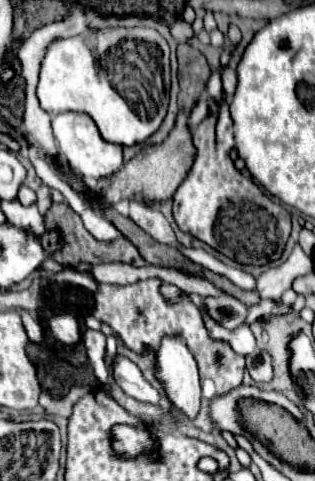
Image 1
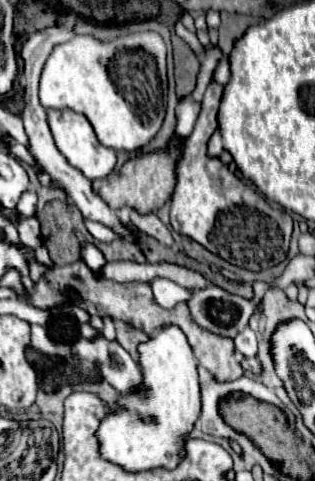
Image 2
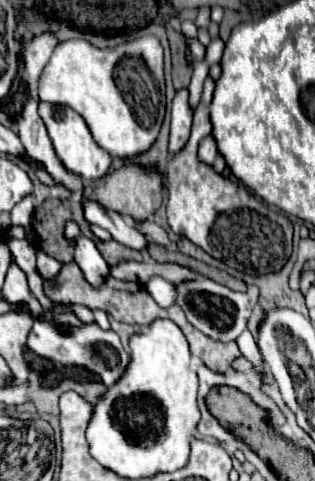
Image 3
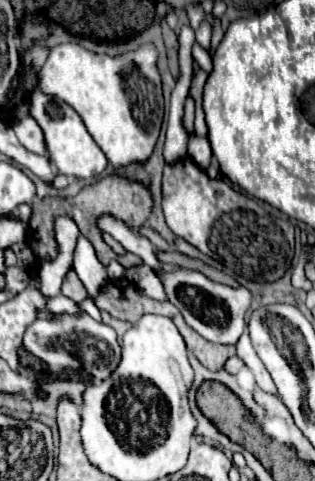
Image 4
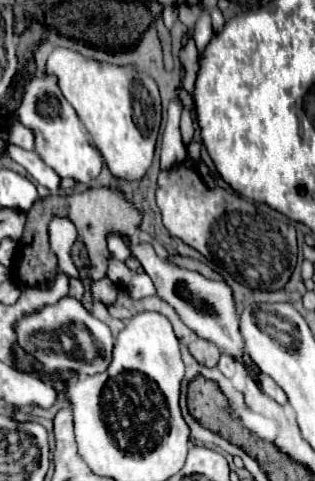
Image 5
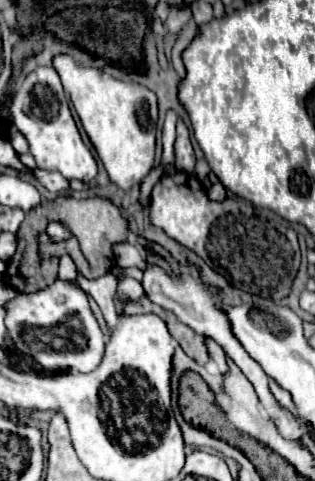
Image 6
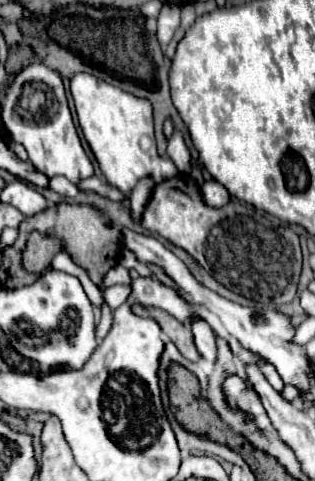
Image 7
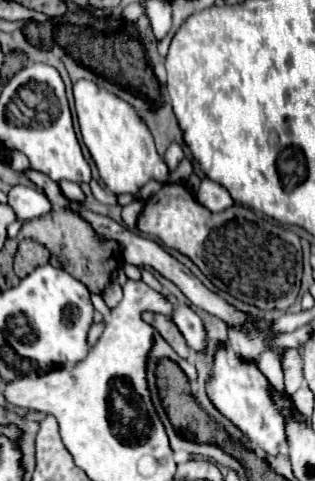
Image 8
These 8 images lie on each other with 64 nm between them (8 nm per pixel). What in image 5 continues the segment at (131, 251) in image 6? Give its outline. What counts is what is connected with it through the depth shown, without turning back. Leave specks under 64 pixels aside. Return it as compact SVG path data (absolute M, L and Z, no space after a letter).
M108 236L108 250L112 252L112 256L116 256L118 260L126 260L130 256L128 246L118 238L118 236Z

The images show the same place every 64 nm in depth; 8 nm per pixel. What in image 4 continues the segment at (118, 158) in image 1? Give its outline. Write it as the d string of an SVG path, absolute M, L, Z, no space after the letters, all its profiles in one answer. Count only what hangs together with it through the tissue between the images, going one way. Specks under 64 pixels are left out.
M36 88L30 98L30 112L36 118L36 122L40 124L40 128L44 130L44 138L46 138L46 146L48 146L48 154L50 154L48 160L50 160L50 164L54 164L58 168L60 174L76 176L82 180L92 180L104 172L104 168L108 166L108 158L98 148L98 144L92 140L82 118L76 114L74 108L70 108L62 100L50 100L46 94L42 94Z

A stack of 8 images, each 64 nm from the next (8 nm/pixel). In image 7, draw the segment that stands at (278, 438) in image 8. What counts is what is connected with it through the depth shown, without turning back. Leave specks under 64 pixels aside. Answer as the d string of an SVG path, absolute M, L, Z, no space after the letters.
M240 376L226 378L224 390L226 390L226 396L230 398L230 402L244 408L244 410L250 410L252 402L258 398L258 394L250 388L250 384L244 382Z

